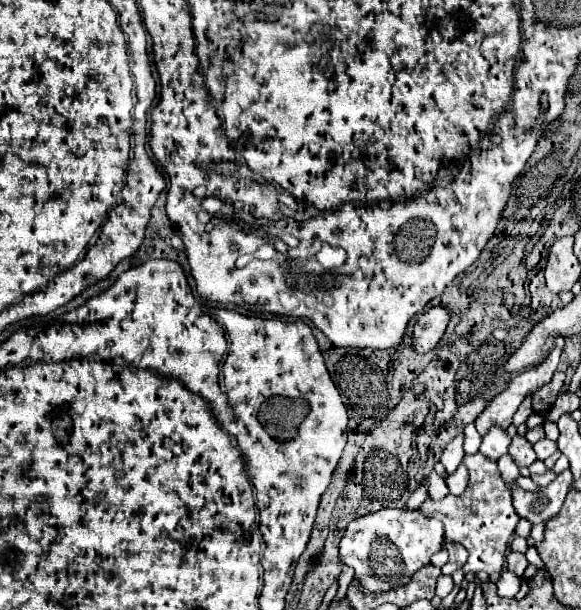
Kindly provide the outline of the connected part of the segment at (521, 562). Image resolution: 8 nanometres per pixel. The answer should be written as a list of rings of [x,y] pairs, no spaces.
[[[510,551],[510,555],[506,557],[506,569],[508,569],[508,571],[512,571],[514,575],[522,577],[526,567],[528,567],[526,555],[524,555],[524,553],[514,553],[514,551]]]

